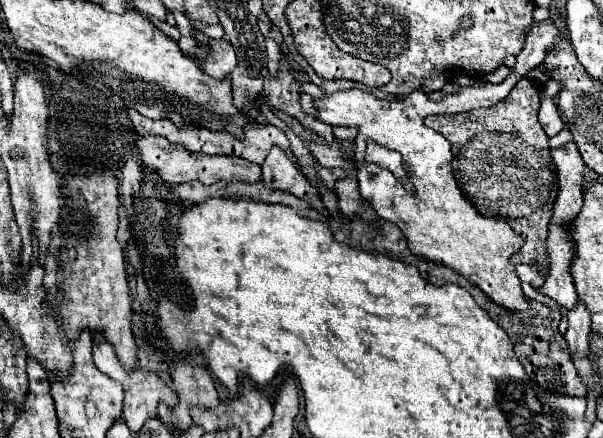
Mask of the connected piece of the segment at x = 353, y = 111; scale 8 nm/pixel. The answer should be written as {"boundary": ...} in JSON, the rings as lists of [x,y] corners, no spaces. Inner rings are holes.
{"boundary":[[[549,19],[537,23],[527,35],[523,51],[517,55],[513,73],[503,83],[465,87],[457,95],[447,95],[437,103],[429,101],[425,93],[411,93],[405,101],[389,103],[361,89],[337,91],[331,95],[323,95],[315,101],[319,121],[331,127],[355,127],[359,131],[353,149],[359,193],[365,201],[371,203],[371,207],[383,221],[395,223],[403,231],[409,249],[423,259],[445,265],[451,271],[463,275],[473,285],[477,285],[491,301],[513,311],[523,311],[529,307],[521,291],[521,281],[515,273],[515,267],[509,261],[509,257],[523,245],[523,239],[505,221],[479,215],[479,211],[465,199],[451,173],[453,155],[449,141],[437,131],[425,127],[423,119],[427,115],[461,113],[495,105],[505,97],[505,93],[509,93],[515,87],[515,83],[523,75],[527,75],[533,67],[543,63],[545,49],[551,43],[555,43],[557,35],[559,31],[551,25]],[[367,141],[375,141],[377,145],[383,145],[391,151],[399,151],[403,155],[403,165],[409,175],[409,181],[413,183],[413,191],[407,191],[401,185],[401,181],[397,181],[387,169],[365,161]]]}

